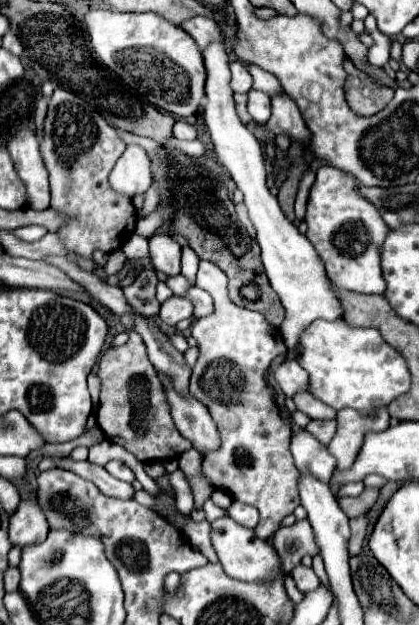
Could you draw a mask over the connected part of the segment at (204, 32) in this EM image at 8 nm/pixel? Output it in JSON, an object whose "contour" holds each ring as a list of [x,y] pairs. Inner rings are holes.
{"contour":[[[190,18],[182,24],[182,28],[196,40],[200,50],[204,50],[212,42],[226,42],[226,36],[222,28],[212,20],[212,18]]]}

